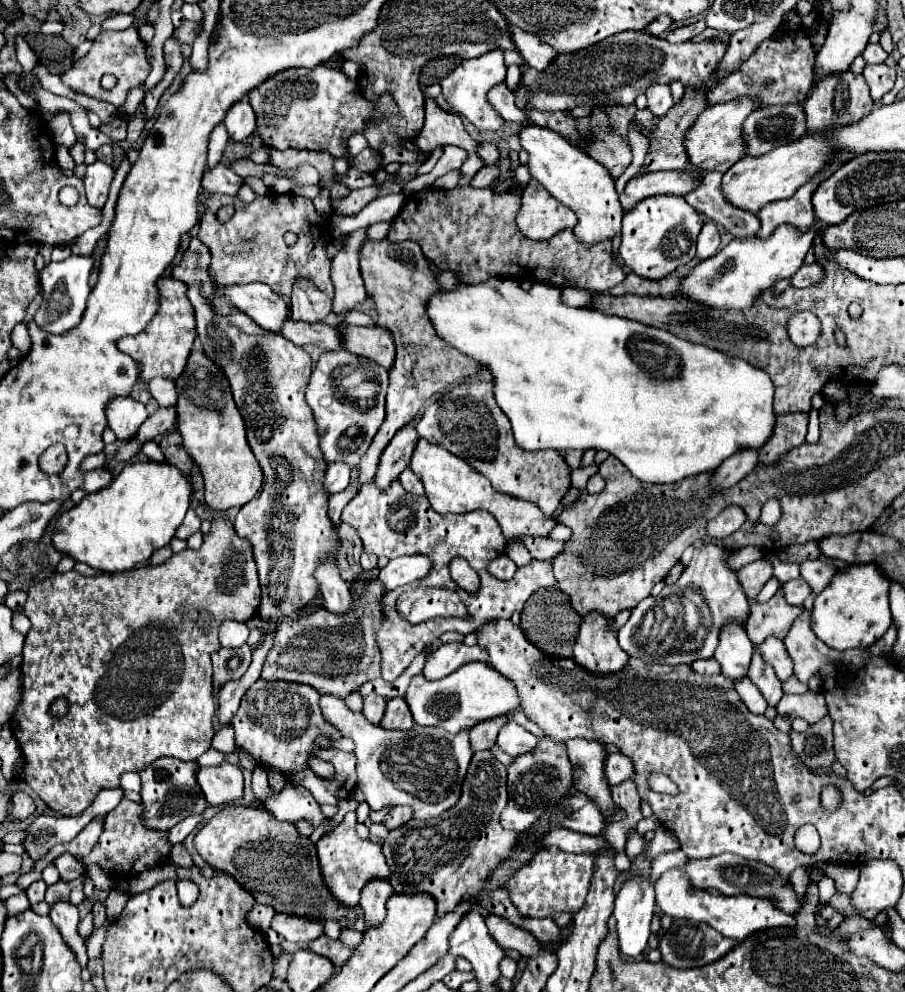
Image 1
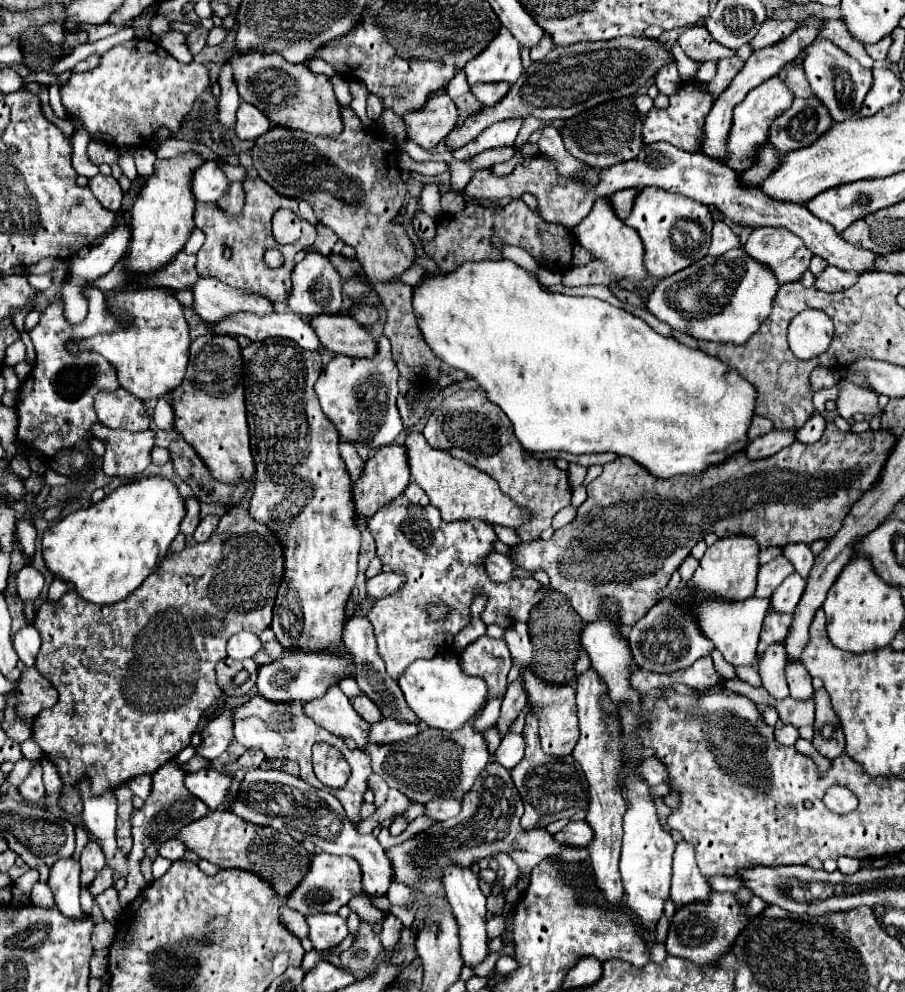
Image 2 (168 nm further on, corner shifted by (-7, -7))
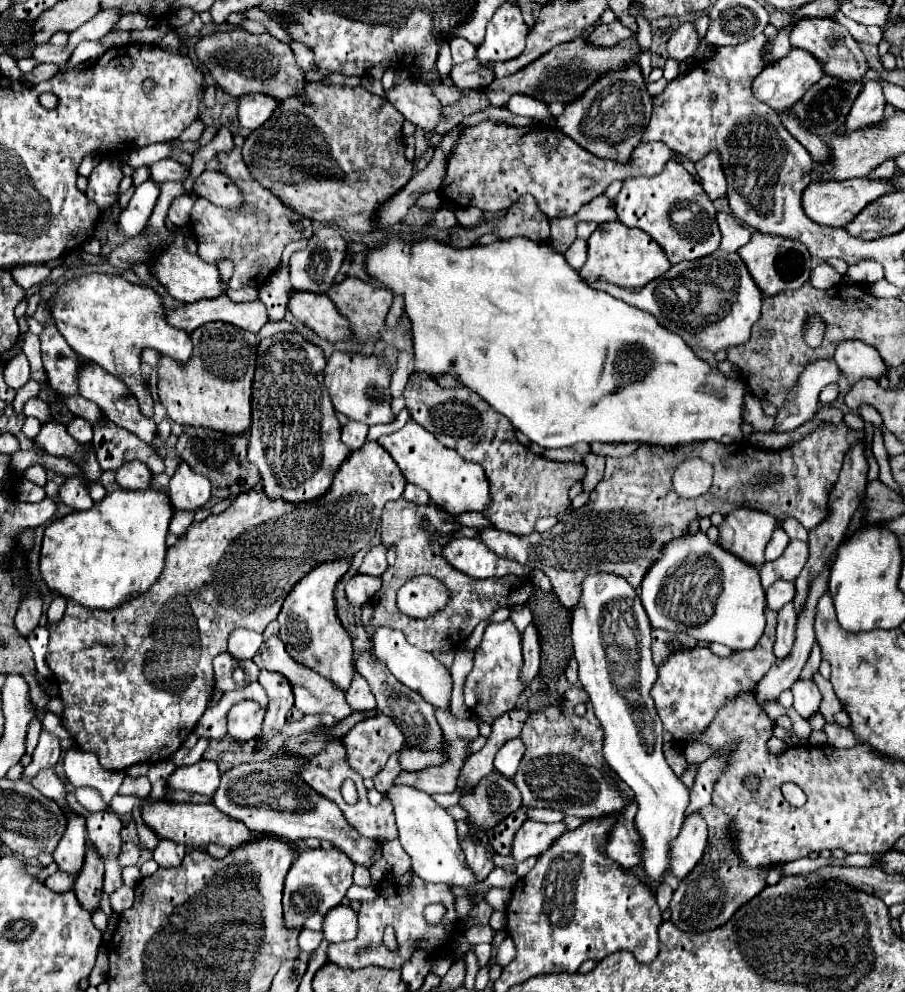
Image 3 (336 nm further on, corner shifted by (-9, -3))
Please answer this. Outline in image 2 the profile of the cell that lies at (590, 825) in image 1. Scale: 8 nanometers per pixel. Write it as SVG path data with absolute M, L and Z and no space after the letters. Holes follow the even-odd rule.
M567 822L555 838L561 844L571 844L571 846L587 846L593 840L593 830L587 822Z

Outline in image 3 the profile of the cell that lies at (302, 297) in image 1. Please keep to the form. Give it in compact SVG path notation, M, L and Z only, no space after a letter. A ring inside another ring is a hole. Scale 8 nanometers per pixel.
M319 228L313 232L313 236L307 240L307 246L303 250L293 252L291 262L289 262L289 272L291 272L291 286L295 290L303 292L315 292L315 294L325 294L333 286L333 278L339 272L343 258L345 258L347 242L343 240L341 234L335 234L333 228Z

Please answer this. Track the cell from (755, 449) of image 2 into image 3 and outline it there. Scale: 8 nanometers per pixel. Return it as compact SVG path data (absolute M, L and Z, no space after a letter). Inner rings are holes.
M817 360L805 366L777 414L777 432L791 432L811 420L819 410L821 390L831 382L839 382L839 378L841 370L835 360Z

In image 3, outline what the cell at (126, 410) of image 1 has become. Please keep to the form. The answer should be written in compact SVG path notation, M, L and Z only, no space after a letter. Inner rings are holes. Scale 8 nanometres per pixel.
M85 362L85 364L79 368L77 376L79 376L79 378L77 378L79 394L81 394L83 398L97 402L99 408L103 410L103 414L105 414L109 420L113 420L117 426L133 432L135 436L139 436L139 438L141 438L143 442L147 442L147 444L153 442L153 438L155 438L155 434L157 434L157 424L141 414L135 396L131 394L131 390L125 386L123 380L119 380L117 376L105 372L101 366L97 366L97 364L93 364L93 362Z

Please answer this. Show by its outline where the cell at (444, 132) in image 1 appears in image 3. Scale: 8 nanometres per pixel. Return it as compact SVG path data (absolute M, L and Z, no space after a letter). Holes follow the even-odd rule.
M405 80L385 90L385 98L415 126L431 132L441 120L441 102L429 86L417 80Z

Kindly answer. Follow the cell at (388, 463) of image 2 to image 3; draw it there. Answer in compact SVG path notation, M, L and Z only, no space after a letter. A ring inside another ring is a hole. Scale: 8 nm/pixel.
M365 442L357 452L351 452L349 458L345 460L345 464L337 470L337 476L333 478L333 484L329 488L329 492L325 496L321 496L321 500L311 500L311 502L287 502L287 500L271 500L269 496L265 496L265 492L243 492L241 496L237 496L231 506L217 514L217 516L209 516L203 522L191 522L191 526L185 530L183 536L179 536L177 544L167 548L167 556L165 556L165 568L161 572L161 576L157 578L157 582L153 584L153 588L149 588L149 592L125 602L119 608L113 608L109 612L101 612L101 610L89 610L89 608L81 608L81 604L73 604L73 600L67 600L67 610L65 616L59 624L49 624L49 654L47 654L47 664L53 670L53 674L57 674L57 682L59 682L59 696L65 702L65 710L63 710L63 722L65 726L73 732L75 742L79 748L87 750L87 752L95 752L99 758L99 764L107 770L127 770L133 764L139 762L157 762L157 760L165 760L167 756L171 756L173 752L177 752L181 748L181 744L187 740L187 736L191 734L193 726L197 724L197 720L201 718L201 714L207 708L207 702L213 694L213 658L221 652L227 650L227 638L235 628L247 628L247 630L255 630L255 632L263 632L265 626L277 618L281 604L285 600L285 596L293 590L293 584L297 584L297 580L301 580L303 576L307 576L317 564L329 562L329 560L337 560L337 558L353 558L355 552L359 552L361 548L369 546L371 538L377 532L379 520L381 520L381 512L385 508L387 502L401 498L403 488L405 488L405 478L401 474L401 470L397 468L395 460L377 444L377 442Z

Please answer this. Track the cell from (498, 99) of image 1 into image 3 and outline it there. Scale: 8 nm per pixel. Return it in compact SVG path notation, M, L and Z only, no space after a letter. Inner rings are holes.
M477 58L451 66L451 78L459 88L481 88L493 82L493 74L477 64Z

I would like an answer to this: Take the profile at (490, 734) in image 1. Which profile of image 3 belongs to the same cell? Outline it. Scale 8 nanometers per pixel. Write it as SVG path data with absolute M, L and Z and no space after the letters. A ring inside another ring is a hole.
M529 624L523 632L523 658L525 658L525 666L521 670L521 678L523 682L529 686L531 680L535 678L535 674L539 672L539 632L535 628L535 624Z

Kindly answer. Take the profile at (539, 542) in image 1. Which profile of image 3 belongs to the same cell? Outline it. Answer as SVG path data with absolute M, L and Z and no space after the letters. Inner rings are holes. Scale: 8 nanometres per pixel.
M465 512L461 516L453 516L453 520L461 526L469 526L469 528L489 528L491 526L487 522L487 518L483 518L481 512Z

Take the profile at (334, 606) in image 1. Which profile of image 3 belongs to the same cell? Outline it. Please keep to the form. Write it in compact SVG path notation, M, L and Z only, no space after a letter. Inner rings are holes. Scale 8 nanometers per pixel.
M365 652L363 656L359 656L355 660L355 668L369 682L371 692L377 700L377 710L383 712L385 716L389 716L397 724L397 728L401 728L401 732L405 734L405 748L437 750L443 746L443 730L441 730L439 722L435 720L435 708L429 702L425 702L421 696L417 696L417 692L413 692L411 688L405 688L389 672L389 668L385 664L381 664L371 652Z

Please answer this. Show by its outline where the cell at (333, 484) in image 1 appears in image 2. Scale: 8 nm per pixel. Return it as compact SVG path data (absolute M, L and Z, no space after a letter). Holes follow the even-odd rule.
M341 442L341 444L339 444L339 452L341 452L341 458L343 458L343 462L345 462L345 468L347 468L351 480L353 480L353 482L359 480L359 476L361 476L361 472L363 472L363 462L361 462L355 446L353 446L353 444L347 444L347 442Z

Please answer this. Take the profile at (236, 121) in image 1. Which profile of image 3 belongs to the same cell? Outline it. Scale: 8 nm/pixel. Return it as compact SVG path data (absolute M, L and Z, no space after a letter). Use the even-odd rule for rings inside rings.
M245 94L239 102L239 124L247 130L257 130L263 122L269 120L277 100L265 94Z

